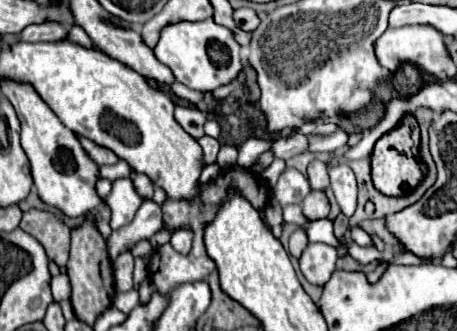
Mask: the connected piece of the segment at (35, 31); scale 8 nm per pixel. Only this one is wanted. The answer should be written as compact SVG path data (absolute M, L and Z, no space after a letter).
M56 22L32 24L20 32L20 38L24 42L58 42L68 38L68 28Z

